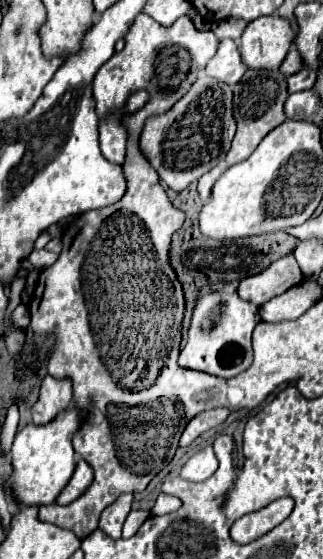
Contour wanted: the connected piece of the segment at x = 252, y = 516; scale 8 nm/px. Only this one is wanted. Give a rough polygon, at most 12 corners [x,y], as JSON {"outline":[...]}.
{"outline":[[280,497],[256,513],[236,519],[230,537],[250,543],[292,513]]}

